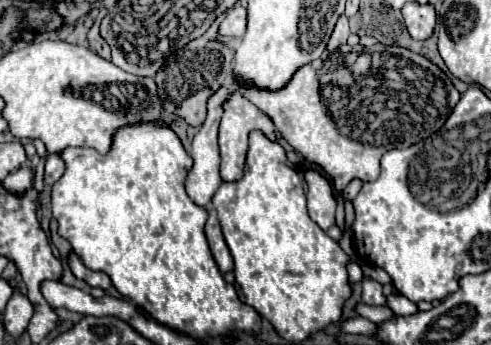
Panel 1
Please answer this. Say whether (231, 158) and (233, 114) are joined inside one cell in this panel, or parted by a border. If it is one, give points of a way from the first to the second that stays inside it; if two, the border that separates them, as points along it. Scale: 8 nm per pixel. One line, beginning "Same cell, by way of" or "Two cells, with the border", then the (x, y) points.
Same cell, by way of (233, 136)

